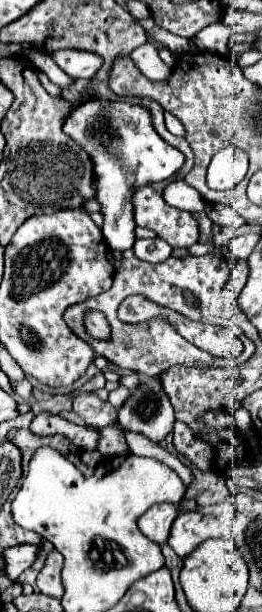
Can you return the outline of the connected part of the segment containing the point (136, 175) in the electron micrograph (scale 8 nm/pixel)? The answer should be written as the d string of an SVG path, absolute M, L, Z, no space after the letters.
M89 100L77 106L63 124L63 132L73 138L93 162L95 200L103 214L103 238L113 250L127 250L135 242L135 210L131 196L145 184L171 178L185 162L183 154L169 146L153 128L151 112L137 104Z

